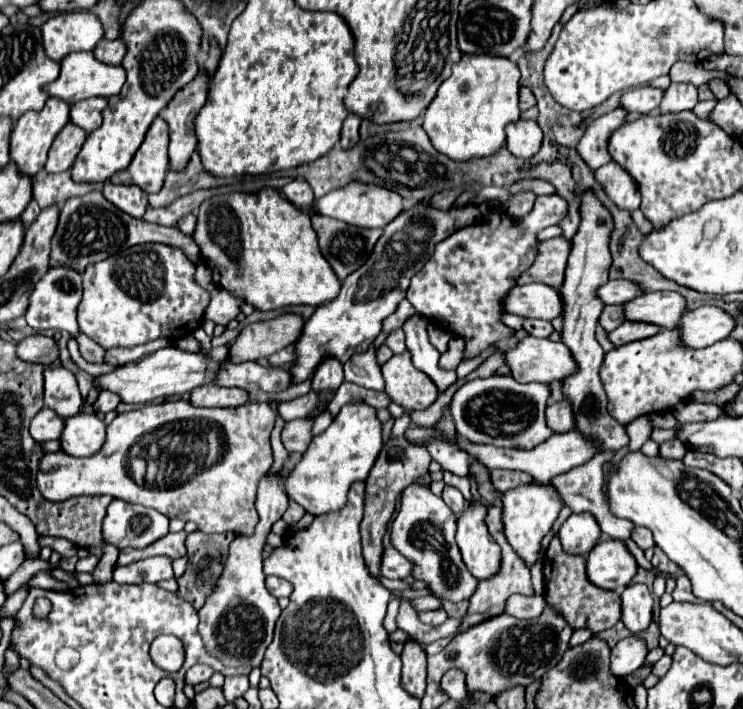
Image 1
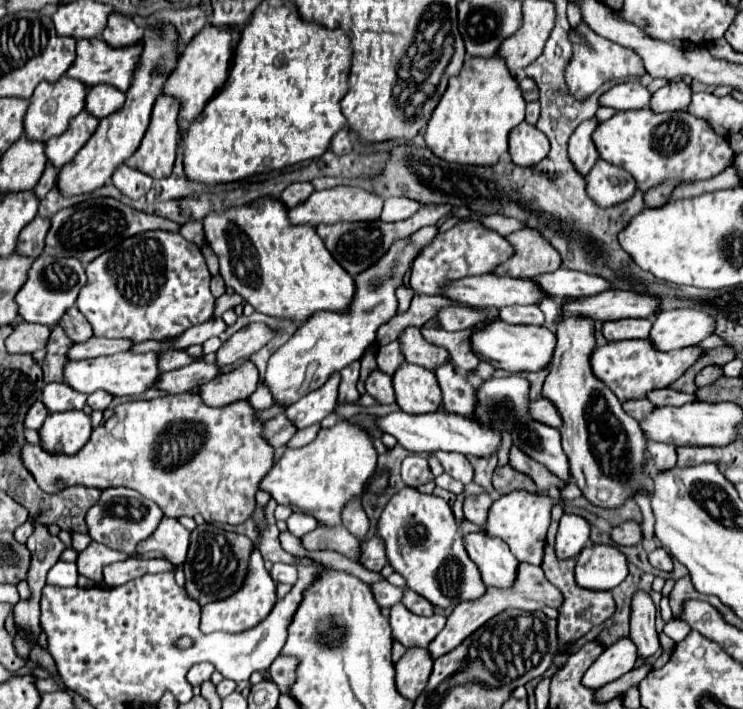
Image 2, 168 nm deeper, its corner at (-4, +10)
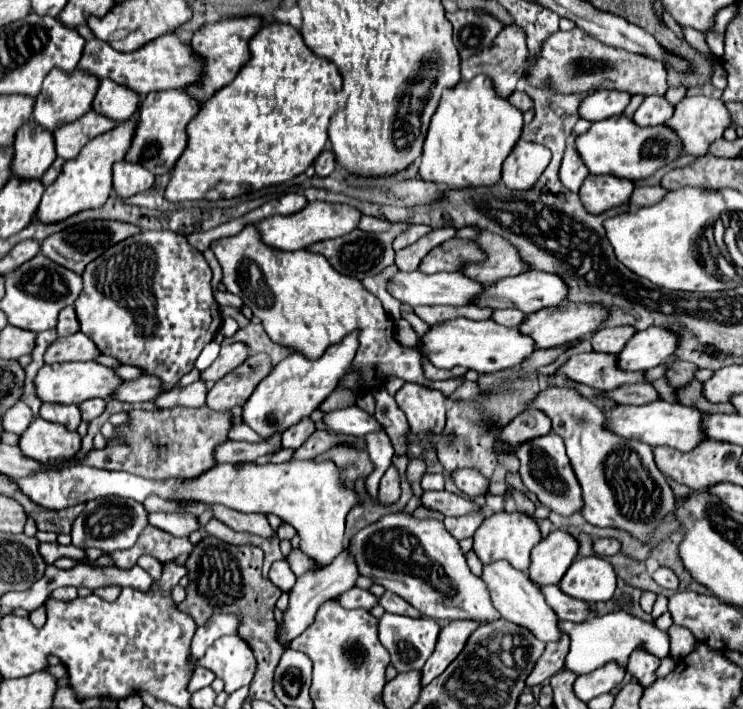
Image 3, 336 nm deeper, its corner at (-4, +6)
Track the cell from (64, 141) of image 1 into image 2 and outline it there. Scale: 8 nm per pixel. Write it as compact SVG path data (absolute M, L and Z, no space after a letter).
M79 112L67 132L63 132L61 136L57 138L51 138L47 144L45 144L45 154L47 158L51 160L51 164L59 170L63 164L71 162L75 158L75 154L79 152L79 148L89 140L89 136L95 132L99 120L93 118L91 114L87 112Z

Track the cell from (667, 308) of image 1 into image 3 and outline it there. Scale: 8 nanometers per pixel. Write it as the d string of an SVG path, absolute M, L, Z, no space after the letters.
M565 302L553 308L541 308L533 314L527 314L525 320L519 324L519 332L529 336L535 342L535 348L557 348L557 346L565 346L571 344L579 338L583 338L585 334L591 334L599 328L599 324L607 318L607 312L599 306L599 304L573 304L573 302Z

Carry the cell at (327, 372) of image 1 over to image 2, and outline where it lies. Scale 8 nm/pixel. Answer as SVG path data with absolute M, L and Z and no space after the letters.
M335 372L321 388L309 392L299 402L291 404L285 412L287 418L297 428L305 428L315 422L321 422L337 406L337 388L339 388L339 372Z

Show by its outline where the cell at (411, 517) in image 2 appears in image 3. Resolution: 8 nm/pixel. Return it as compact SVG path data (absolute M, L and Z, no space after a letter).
M393 512L383 516L379 522L359 530L349 542L349 552L357 560L357 570L361 576L373 578L385 590L401 596L409 604L413 604L423 616L435 620L475 620L481 624L499 620L499 612L493 608L489 590L485 582L471 574L467 560L459 548L459 542L445 530L441 520L417 520L411 514Z

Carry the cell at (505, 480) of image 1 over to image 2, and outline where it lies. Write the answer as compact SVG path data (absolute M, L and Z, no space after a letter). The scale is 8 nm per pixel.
M505 464L505 466L499 466L493 474L493 488L499 492L499 494L507 494L511 490L529 490L529 492L537 492L537 486L535 482L523 474L523 472L517 472L511 464Z

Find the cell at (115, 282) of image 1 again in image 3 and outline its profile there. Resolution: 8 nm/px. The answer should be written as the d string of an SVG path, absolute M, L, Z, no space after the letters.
M139 232L107 248L93 264L87 264L81 278L83 292L75 302L79 330L101 348L101 354L117 358L119 364L137 366L145 376L159 378L161 392L173 390L179 380L193 370L197 356L221 328L223 318L213 298L211 268L203 254L177 232Z

